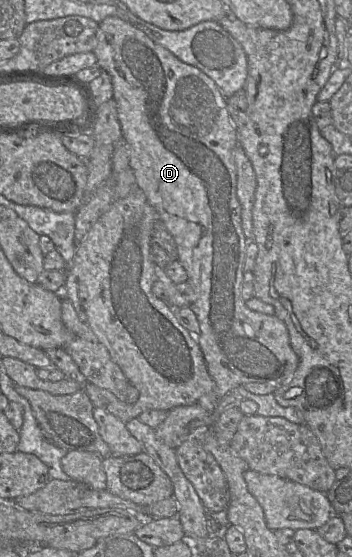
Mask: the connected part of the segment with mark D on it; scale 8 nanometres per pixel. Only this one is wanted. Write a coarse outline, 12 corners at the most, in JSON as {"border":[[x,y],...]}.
{"border":[[114,16],[137,185],[172,235],[220,396],[289,383],[285,323],[241,292],[237,129],[216,83]]}

